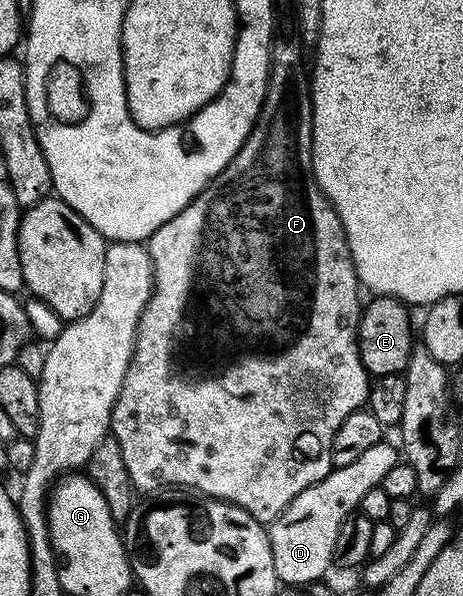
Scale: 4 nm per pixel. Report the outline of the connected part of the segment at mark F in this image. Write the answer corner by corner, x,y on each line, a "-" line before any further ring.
278,29
274,33
263,108
247,140
219,176
148,238
147,249
153,262
153,295
137,325
137,346
133,349
123,388
113,405
111,423
111,436
119,440
123,464
127,464
134,491
152,492
159,484
188,488
208,498
235,504
262,524
272,524
299,492
307,492
307,488
319,484
335,469
331,460
335,432
339,432
339,424
353,410
360,410
368,403
371,385
371,375
366,372
357,347
357,325
363,309
363,298
357,295
357,269
337,211
313,175
313,96
305,53
306,47
296,29

